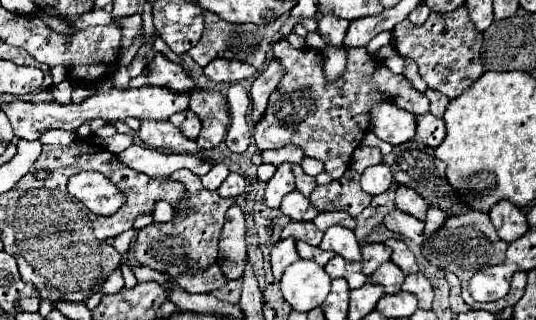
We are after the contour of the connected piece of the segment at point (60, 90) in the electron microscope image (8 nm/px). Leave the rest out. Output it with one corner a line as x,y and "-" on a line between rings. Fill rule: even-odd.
66,78
62,80
60,84
52,86
52,96
54,96
54,102
60,102
60,104
70,104
70,92
72,92
72,82

